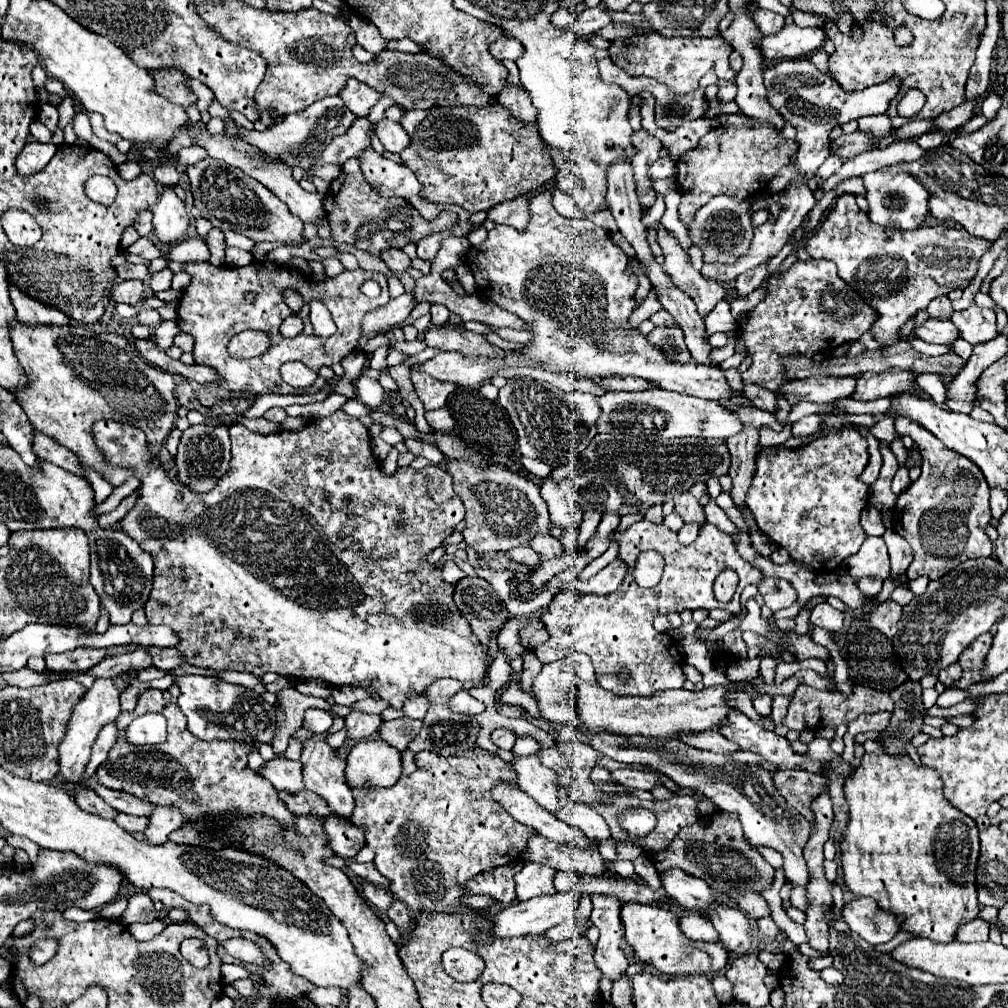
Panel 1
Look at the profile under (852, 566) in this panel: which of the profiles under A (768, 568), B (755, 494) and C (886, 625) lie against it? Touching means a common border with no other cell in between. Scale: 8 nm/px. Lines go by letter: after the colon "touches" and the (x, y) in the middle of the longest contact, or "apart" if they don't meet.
A: touches (850, 575)
B: touches (854, 553)
C: apart

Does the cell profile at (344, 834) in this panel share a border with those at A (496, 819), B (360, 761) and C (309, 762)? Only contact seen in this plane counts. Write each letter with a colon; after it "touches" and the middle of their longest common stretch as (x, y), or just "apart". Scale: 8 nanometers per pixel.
A: touches (361, 826)
B: apart
C: touches (341, 816)

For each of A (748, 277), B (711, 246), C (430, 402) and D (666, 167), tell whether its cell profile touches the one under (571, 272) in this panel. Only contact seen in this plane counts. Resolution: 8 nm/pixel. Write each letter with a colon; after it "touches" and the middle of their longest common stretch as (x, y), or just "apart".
A: apart
B: apart
C: touches (436, 377)
D: apart

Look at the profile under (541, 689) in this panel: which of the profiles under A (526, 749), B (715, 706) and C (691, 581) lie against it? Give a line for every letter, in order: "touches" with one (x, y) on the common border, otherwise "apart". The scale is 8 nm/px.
A: apart
B: touches (577, 692)
C: touches (594, 669)

